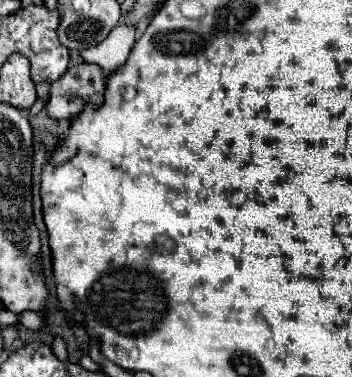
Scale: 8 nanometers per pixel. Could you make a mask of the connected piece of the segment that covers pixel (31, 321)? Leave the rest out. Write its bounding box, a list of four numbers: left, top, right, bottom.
[21,312,45,330]

